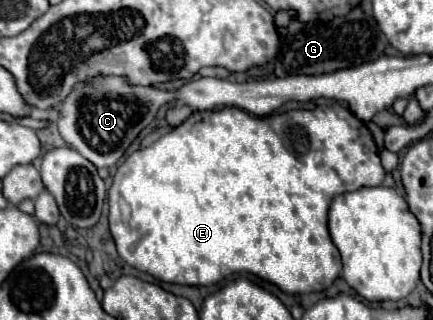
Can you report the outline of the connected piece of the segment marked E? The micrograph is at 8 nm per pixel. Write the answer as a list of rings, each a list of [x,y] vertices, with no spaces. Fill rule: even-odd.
[[[341,104],[315,108],[317,128],[315,128],[315,136],[311,140],[311,152],[309,152],[307,162],[299,162],[291,152],[287,152],[287,148],[283,148],[281,130],[277,128],[277,124],[285,122],[285,120],[287,120],[287,112],[273,113],[271,116],[265,116],[265,118],[249,116],[241,108],[193,112],[193,116],[189,120],[185,120],[181,126],[177,126],[171,132],[167,132],[165,136],[161,136],[155,144],[141,148],[137,152],[133,152],[131,156],[127,156],[125,162],[117,168],[117,174],[115,174],[113,184],[109,188],[109,226],[111,226],[111,234],[115,238],[119,256],[129,266],[133,266],[141,272],[149,272],[157,280],[169,282],[169,284],[209,286],[209,284],[215,284],[226,279],[233,273],[248,272],[271,282],[271,284],[277,284],[287,294],[309,294],[309,292],[321,292],[321,290],[329,288],[335,282],[335,278],[339,276],[339,270],[341,270],[339,250],[331,242],[329,230],[327,230],[329,204],[337,194],[353,192],[353,190],[365,188],[365,186],[381,186],[381,182],[385,178],[385,170],[379,162],[379,152],[377,152],[377,146],[373,142],[371,132],[367,130],[367,126],[359,118],[353,116],[353,112],[349,108],[345,108]],[[363,144],[367,144],[369,154],[363,152]]]

